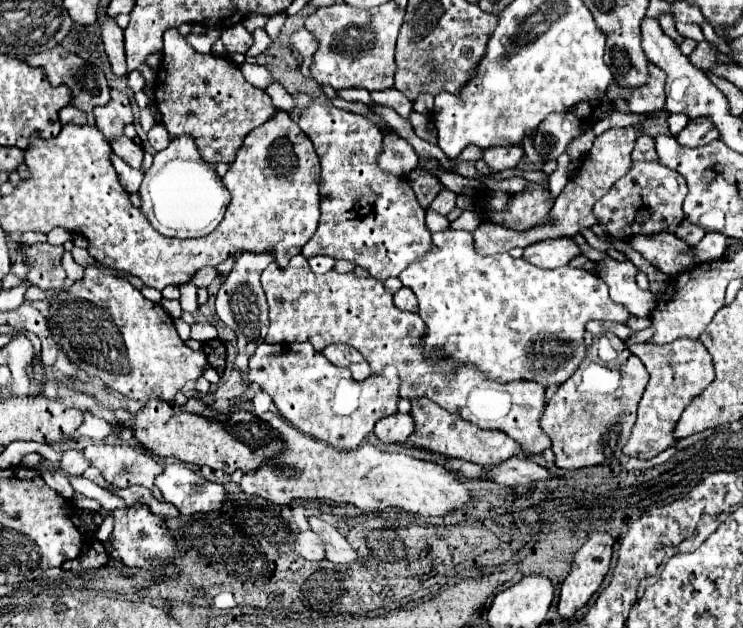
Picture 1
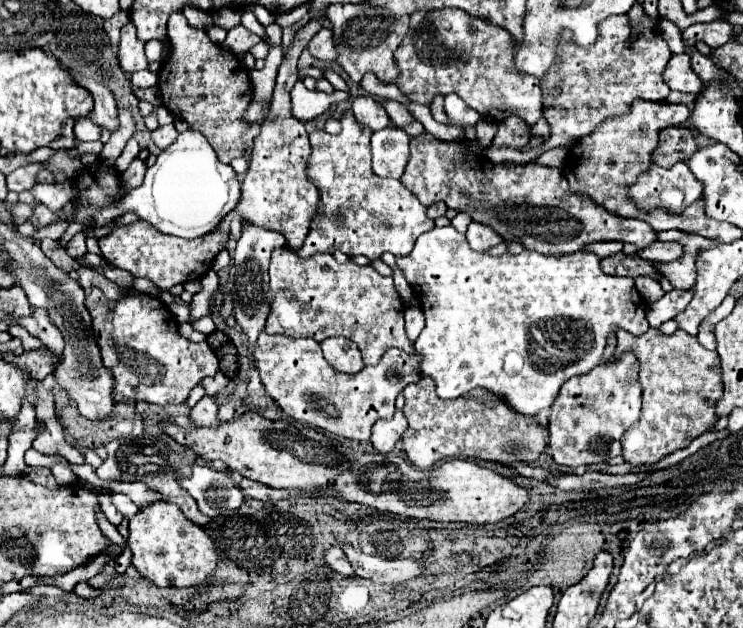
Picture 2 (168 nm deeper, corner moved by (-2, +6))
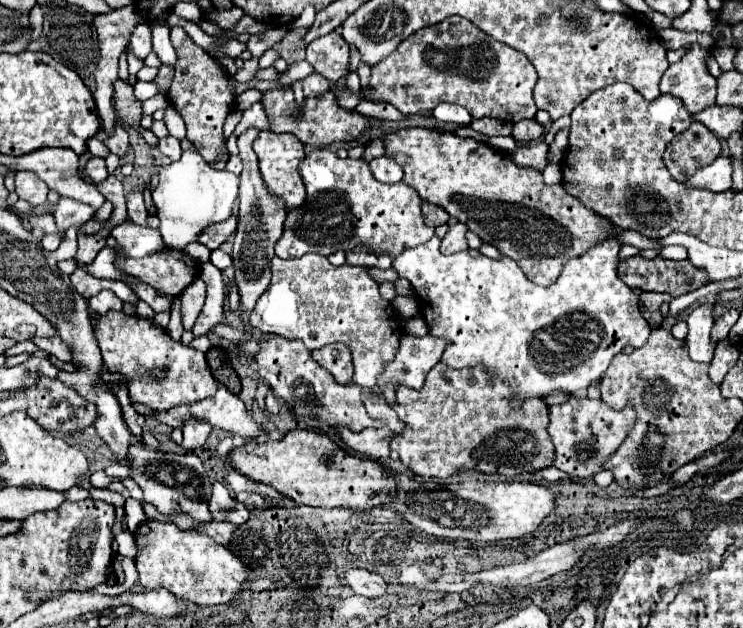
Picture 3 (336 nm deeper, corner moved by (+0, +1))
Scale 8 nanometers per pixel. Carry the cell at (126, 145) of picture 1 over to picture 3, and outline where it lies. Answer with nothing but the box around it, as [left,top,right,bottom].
[126,189,148,227]

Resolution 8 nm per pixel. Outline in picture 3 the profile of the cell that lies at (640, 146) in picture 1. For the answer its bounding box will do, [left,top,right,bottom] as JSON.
[664,121,720,183]

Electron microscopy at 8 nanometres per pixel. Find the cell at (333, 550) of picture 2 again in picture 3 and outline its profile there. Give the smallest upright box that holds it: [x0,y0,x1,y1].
[344,569,386,597]

